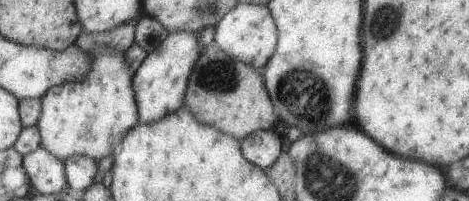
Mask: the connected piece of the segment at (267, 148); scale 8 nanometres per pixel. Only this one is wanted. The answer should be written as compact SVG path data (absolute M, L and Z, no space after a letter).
M258 130L241 140L241 150L244 157L262 169L269 168L280 157L282 139L270 130Z

